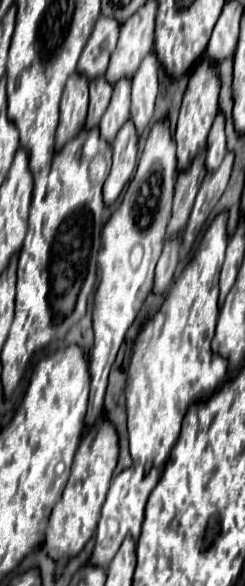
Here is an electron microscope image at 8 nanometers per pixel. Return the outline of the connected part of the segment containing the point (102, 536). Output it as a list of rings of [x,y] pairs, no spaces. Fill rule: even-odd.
[[[133,465],[133,467],[125,469],[123,473],[119,473],[117,477],[113,477],[107,499],[103,503],[103,509],[101,509],[101,519],[99,519],[97,531],[95,531],[95,547],[93,547],[93,555],[91,555],[93,565],[107,567],[109,561],[115,557],[125,535],[131,535],[133,539],[139,537],[145,503],[147,503],[149,493],[157,485],[157,481],[159,481],[159,471],[157,469],[145,471],[143,465]]]

